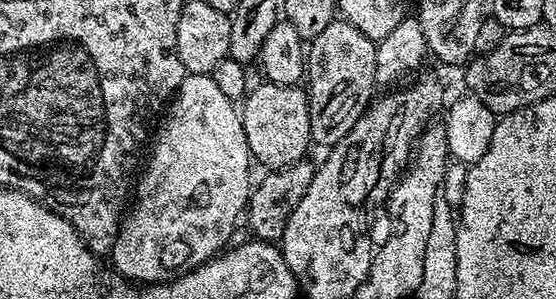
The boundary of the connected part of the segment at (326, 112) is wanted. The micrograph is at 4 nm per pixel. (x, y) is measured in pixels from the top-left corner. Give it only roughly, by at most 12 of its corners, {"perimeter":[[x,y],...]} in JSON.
{"perimeter":[[335,17],[309,40],[310,138],[335,147],[376,95],[376,43]]}

